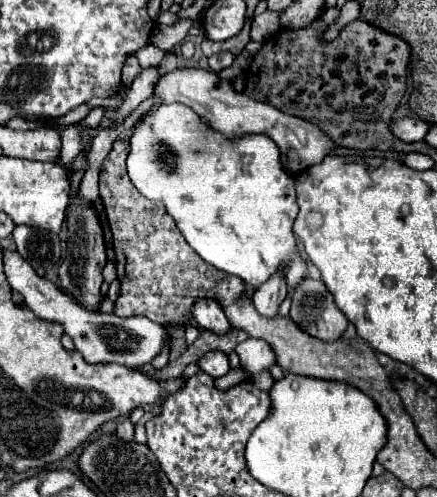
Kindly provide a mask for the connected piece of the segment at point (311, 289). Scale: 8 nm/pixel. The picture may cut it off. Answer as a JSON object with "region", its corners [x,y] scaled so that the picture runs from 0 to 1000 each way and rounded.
{"region":[[[700,559],[668,592],[664,640],[700,672],[737,688],[764,688],[796,656],[796,640],[773,624],[755,584],[719,559]]]}

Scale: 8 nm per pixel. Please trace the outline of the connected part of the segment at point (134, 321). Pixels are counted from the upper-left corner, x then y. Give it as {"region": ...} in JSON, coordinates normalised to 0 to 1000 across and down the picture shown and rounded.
{"region":[[[9,507],[9,547],[27,584],[41,584],[55,596],[59,616],[78,624],[87,640],[137,652],[146,668],[165,680],[174,704],[206,732],[265,728],[316,744],[316,740],[330,740],[330,732],[343,732],[375,700],[394,696],[394,676],[380,664],[380,656],[357,652],[330,636],[275,640],[265,632],[197,624],[169,600],[146,592],[128,571],[87,555],[78,539],[41,507]]]}

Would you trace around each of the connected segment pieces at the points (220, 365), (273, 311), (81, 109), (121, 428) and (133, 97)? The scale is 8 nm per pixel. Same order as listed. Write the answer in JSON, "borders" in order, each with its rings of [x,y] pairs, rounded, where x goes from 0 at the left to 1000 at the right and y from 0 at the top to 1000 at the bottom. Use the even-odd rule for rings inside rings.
{"borders":[[[[481,708],[467,720],[458,720],[458,740],[481,753],[485,761],[503,761],[522,748],[522,720],[508,708]]],[[[627,551],[627,559],[618,559],[609,571],[600,571],[600,579],[590,579],[590,588],[581,588],[577,612],[595,636],[632,640],[636,616],[645,612],[654,592],[659,592],[659,584],[654,584],[650,559],[641,551]]],[[[188,209],[178,217],[156,225],[151,231],[128,237],[126,249],[121,254],[110,252],[105,256],[119,260],[137,260],[140,256],[169,249],[192,239],[206,221],[208,217],[204,217],[197,209]]],[[[293,841],[270,845],[270,865],[265,865],[275,885],[307,885],[307,853]]],[[[352,133],[352,137],[325,137],[325,145],[316,149],[316,157],[288,177],[279,209],[265,217],[261,249],[284,245],[330,201],[339,201],[348,193],[348,177],[352,177],[362,153],[366,153],[362,149],[362,133]]]]}

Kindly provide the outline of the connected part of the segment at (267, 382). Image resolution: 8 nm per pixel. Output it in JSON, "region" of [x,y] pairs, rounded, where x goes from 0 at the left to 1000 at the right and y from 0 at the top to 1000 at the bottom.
{"region":[[[613,748],[586,753],[586,757],[577,757],[577,765],[581,765],[586,781],[590,781],[590,785],[604,785],[604,789],[613,789],[613,785],[622,781],[622,773],[627,773],[627,761],[622,761]]]}

